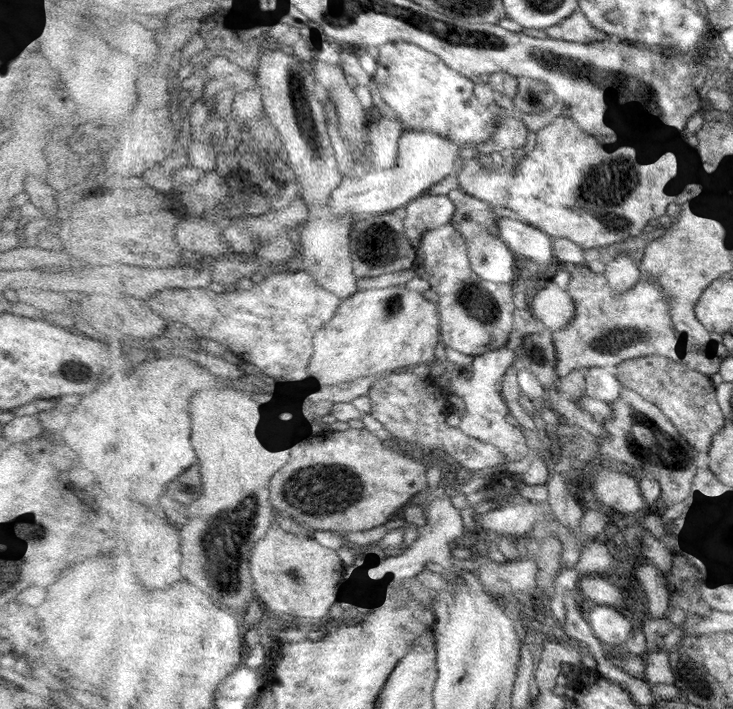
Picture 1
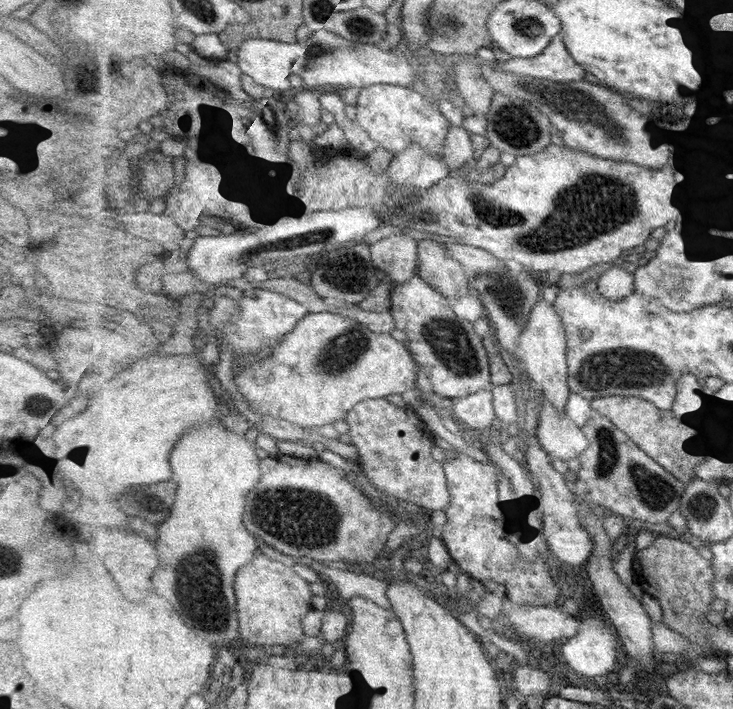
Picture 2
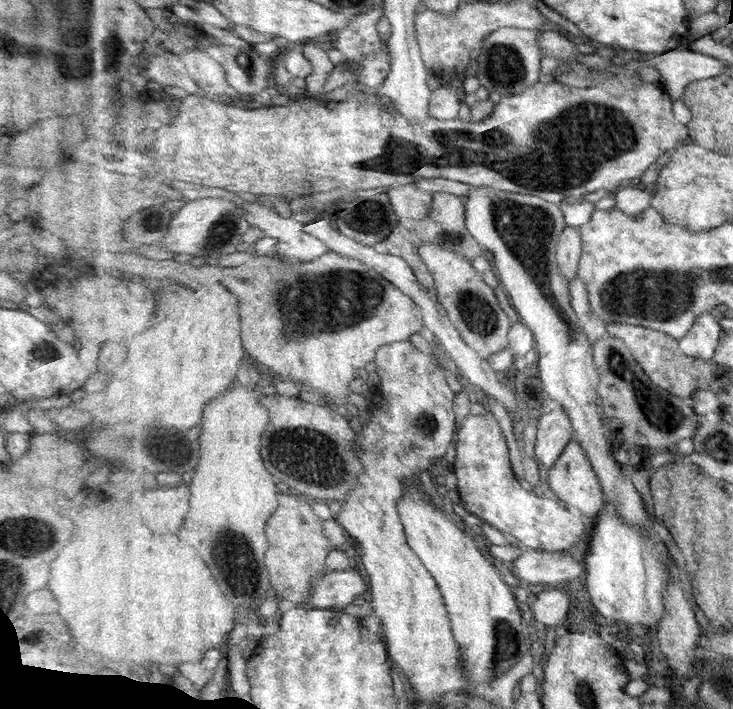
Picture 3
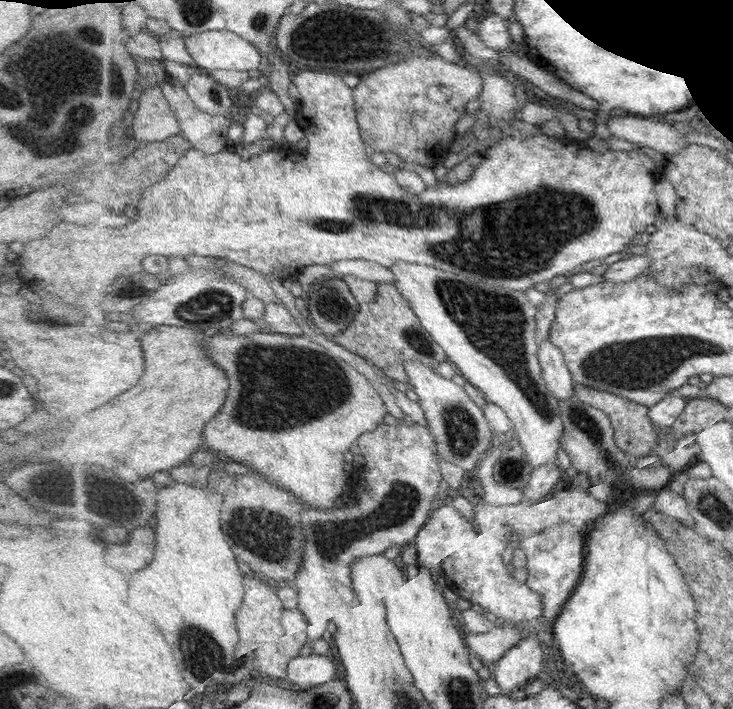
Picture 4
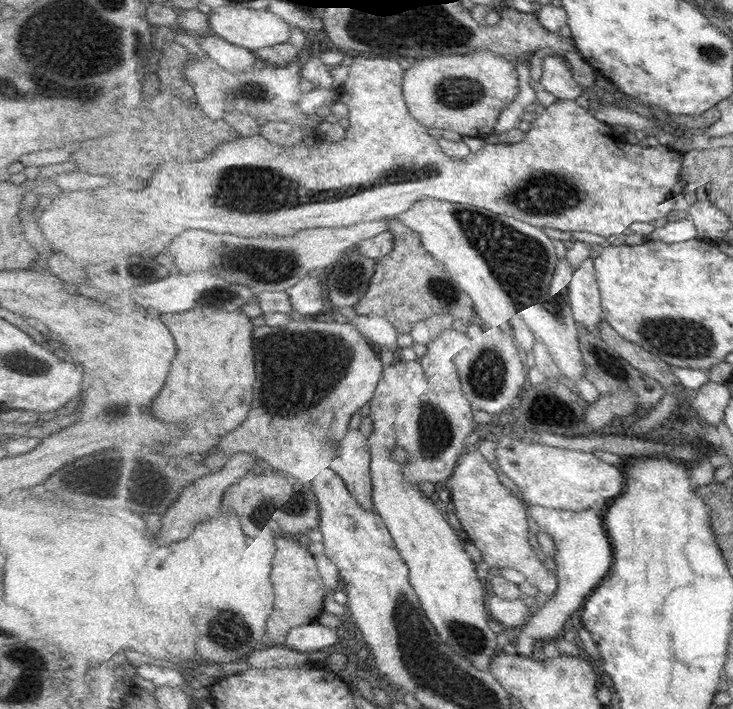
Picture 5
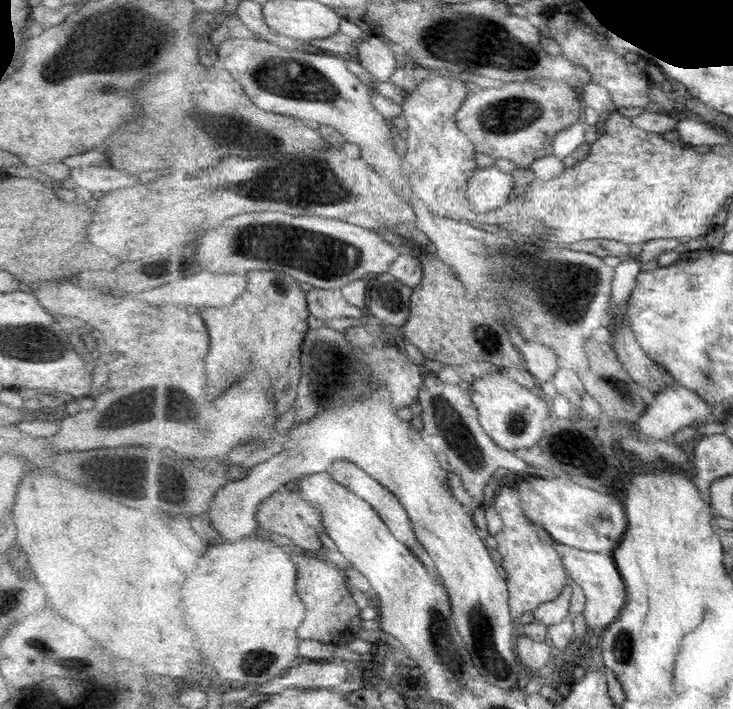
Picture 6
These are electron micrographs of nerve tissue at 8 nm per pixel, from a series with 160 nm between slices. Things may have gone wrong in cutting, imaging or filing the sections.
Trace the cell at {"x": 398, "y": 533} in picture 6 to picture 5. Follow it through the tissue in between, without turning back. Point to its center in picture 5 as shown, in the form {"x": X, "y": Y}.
{"x": 301, "y": 371}

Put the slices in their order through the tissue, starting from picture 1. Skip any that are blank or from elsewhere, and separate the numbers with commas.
1, 2, 3, 4, 5, 6

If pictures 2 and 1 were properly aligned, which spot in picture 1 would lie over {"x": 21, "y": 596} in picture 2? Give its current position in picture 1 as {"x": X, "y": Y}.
{"x": 45, "y": 569}

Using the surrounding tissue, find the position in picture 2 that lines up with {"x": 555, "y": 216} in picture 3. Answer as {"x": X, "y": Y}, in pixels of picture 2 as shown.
{"x": 541, "y": 280}

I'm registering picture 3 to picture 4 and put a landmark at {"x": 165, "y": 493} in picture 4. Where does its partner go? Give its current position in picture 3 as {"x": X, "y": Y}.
{"x": 209, "y": 428}

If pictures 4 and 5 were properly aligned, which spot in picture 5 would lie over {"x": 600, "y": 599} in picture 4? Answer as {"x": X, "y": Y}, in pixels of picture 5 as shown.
{"x": 630, "y": 580}

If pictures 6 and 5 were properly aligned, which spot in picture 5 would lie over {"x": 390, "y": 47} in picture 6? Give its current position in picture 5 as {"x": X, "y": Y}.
{"x": 330, "y": 42}

